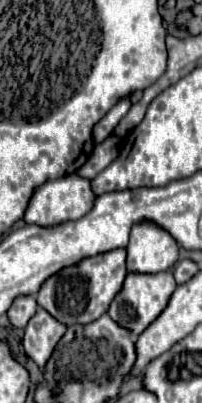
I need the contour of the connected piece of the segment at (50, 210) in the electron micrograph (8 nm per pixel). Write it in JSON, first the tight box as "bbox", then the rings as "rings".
{"bbox":[25,175,95,225],"rings":[[[67,175],[55,181],[47,181],[37,189],[25,211],[25,221],[35,225],[57,225],[63,221],[81,219],[93,209],[95,193],[91,181]]]}

